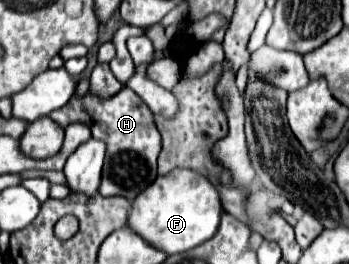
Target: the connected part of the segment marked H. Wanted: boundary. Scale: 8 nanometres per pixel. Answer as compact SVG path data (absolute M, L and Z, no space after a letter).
M124 86L118 94L110 98L100 98L90 92L84 96L72 96L62 110L54 110L50 118L66 128L72 122L84 122L90 126L92 136L106 144L106 160L102 170L102 196L124 196L134 200L144 188L148 188L156 180L156 158L160 154L160 132L154 124L154 114L150 108L134 94L128 86Z

